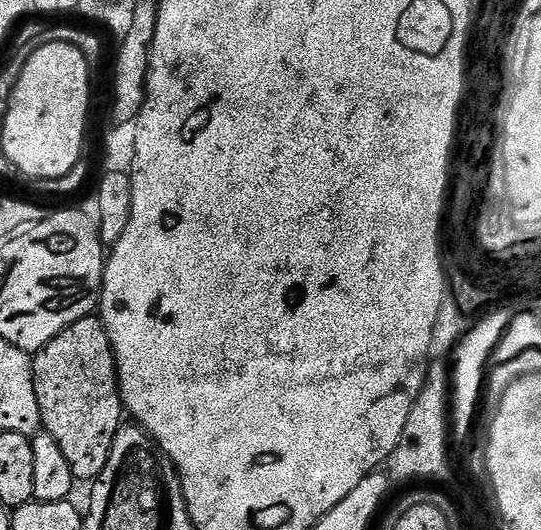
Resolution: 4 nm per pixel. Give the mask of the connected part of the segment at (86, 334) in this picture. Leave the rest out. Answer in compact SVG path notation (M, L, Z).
M96 315L85 316L79 322L67 326L43 350L33 356L33 381L35 382L35 398L39 398L39 414L44 432L51 434L55 442L59 442L59 450L71 465L74 481L92 482L99 474L103 474L103 466L107 466L107 458L111 454L111 446L115 442L117 432L123 427L123 405L121 391L117 381L117 363L111 350L111 342L107 338L107 330Z

